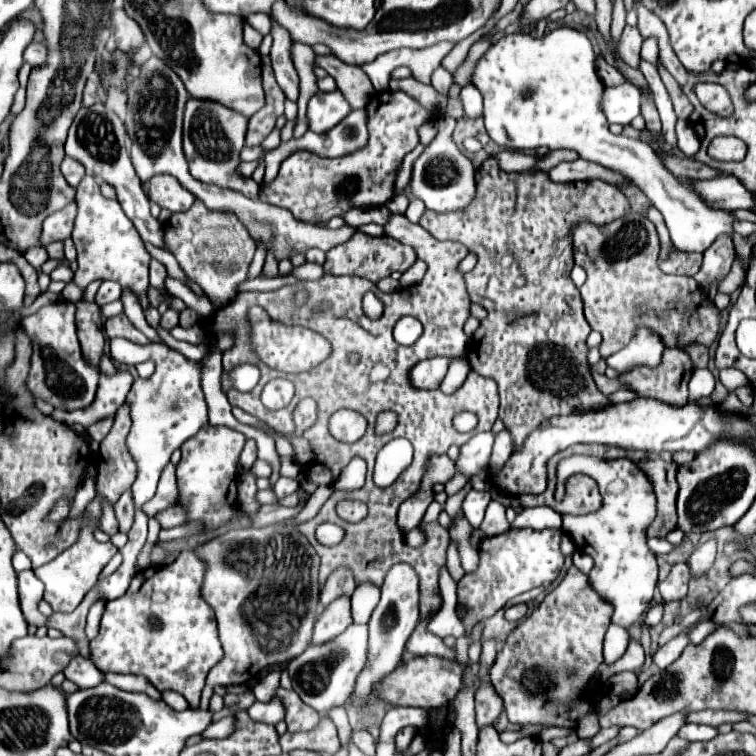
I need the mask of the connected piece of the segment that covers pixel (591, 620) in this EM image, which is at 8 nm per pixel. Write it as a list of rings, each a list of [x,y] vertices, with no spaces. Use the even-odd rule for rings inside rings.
[[[571,566],[559,586],[511,632],[491,666],[491,676],[501,676],[501,698],[509,722],[577,728],[579,720],[595,710],[595,704],[583,702],[581,694],[603,662],[603,638],[611,624],[611,614],[613,606],[591,588],[583,572]],[[569,668],[577,672],[575,678],[563,674]]]

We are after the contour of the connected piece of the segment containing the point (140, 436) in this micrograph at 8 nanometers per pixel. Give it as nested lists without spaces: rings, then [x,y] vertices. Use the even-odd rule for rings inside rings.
[[[123,338],[110,340],[110,356],[119,364],[139,364],[139,362],[145,362],[145,360],[155,362],[155,374],[149,380],[135,380],[133,388],[127,396],[127,404],[129,404],[131,420],[133,420],[131,432],[127,436],[127,450],[137,464],[137,478],[131,486],[131,496],[133,496],[135,506],[141,508],[147,500],[151,500],[155,496],[161,470],[169,464],[173,450],[177,450],[187,438],[197,434],[199,428],[207,424],[207,404],[205,404],[205,398],[203,398],[203,390],[201,390],[203,362],[201,360],[189,360],[181,352],[173,350],[171,346],[167,346],[163,342],[149,342],[147,346],[143,346],[143,344],[133,344],[129,340],[123,340]]]

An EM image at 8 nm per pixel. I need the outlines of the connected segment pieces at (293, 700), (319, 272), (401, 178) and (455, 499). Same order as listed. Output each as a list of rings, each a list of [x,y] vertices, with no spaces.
[[[279,688],[277,692],[279,698],[283,698],[285,702],[285,708],[287,708],[287,716],[285,716],[285,722],[287,722],[287,730],[289,732],[303,732],[303,730],[311,730],[319,724],[319,714],[309,708],[297,692],[293,690],[283,690]]]
[[[307,262],[307,264],[299,266],[299,268],[295,268],[295,270],[293,270],[293,274],[295,274],[297,278],[305,278],[305,280],[319,280],[325,272],[323,272],[323,268],[321,268],[319,264]]]
[[[419,144],[413,152],[409,152],[407,156],[405,156],[405,160],[403,160],[403,164],[401,164],[401,168],[399,168],[399,172],[397,172],[397,180],[395,180],[395,194],[399,194],[407,184],[409,184],[409,178],[411,178],[411,166],[413,166],[413,162],[419,158],[419,154],[423,152],[423,144]]]
[[[467,480],[467,484],[465,484],[463,490],[459,490],[457,494],[453,494],[453,496],[447,498],[447,502],[445,502],[445,510],[447,510],[449,516],[455,516],[455,514],[461,510],[461,504],[463,504],[463,498],[467,496],[467,490],[471,490],[471,482],[469,482],[469,480]]]

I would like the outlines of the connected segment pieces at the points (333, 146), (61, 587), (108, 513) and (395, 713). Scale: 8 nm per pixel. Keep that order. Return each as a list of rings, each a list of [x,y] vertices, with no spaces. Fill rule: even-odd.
[[[353,110],[347,118],[343,118],[343,124],[335,126],[335,130],[329,130],[325,134],[315,134],[315,132],[305,132],[301,138],[291,138],[287,142],[283,142],[279,148],[271,150],[265,154],[265,164],[267,164],[267,170],[265,170],[265,182],[271,182],[275,176],[277,176],[277,170],[281,166],[281,162],[291,156],[295,150],[311,150],[313,154],[319,154],[319,156],[327,156],[327,158],[337,158],[337,156],[347,156],[347,154],[353,154],[357,150],[361,150],[361,146],[367,146],[367,114],[365,110]]]
[[[85,512],[81,516],[83,516],[83,526],[79,530],[77,542],[71,548],[67,548],[63,554],[59,554],[53,562],[33,570],[35,576],[39,576],[41,582],[45,584],[45,602],[49,602],[53,610],[75,610],[85,598],[85,594],[95,586],[103,566],[117,554],[117,548],[111,542],[101,544],[93,538],[95,526],[91,526],[91,520],[87,518]]]
[[[103,497],[102,506],[103,512],[99,528],[101,528],[105,534],[113,536],[113,534],[117,534],[117,530],[119,530],[119,524],[117,524],[117,520],[113,518],[113,506]]]
[[[393,706],[381,724],[381,742],[387,746],[395,746],[393,738],[395,734],[405,728],[405,726],[415,726],[415,728],[423,728],[427,726],[429,716],[427,710],[423,708],[403,708],[403,706]]]

